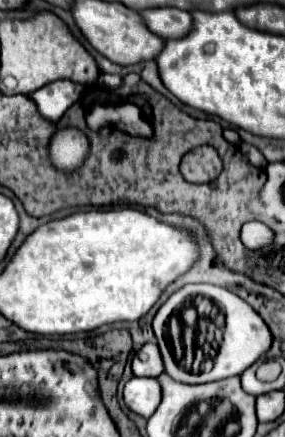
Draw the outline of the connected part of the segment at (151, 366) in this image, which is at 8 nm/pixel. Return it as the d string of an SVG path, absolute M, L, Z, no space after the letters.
M145 344L139 352L135 352L131 360L131 370L135 376L151 376L157 378L163 372L163 360L157 344Z

